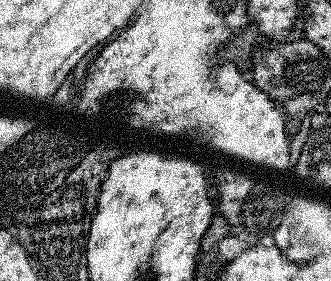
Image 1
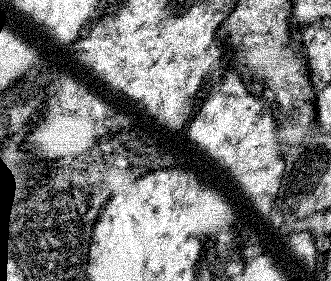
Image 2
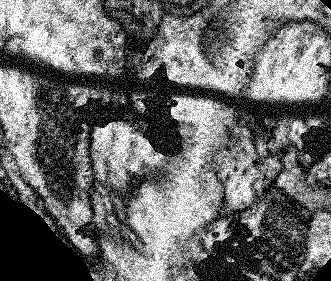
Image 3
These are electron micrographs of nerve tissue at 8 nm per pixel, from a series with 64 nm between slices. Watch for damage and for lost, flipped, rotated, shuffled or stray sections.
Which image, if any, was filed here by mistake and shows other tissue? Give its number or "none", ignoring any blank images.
none

